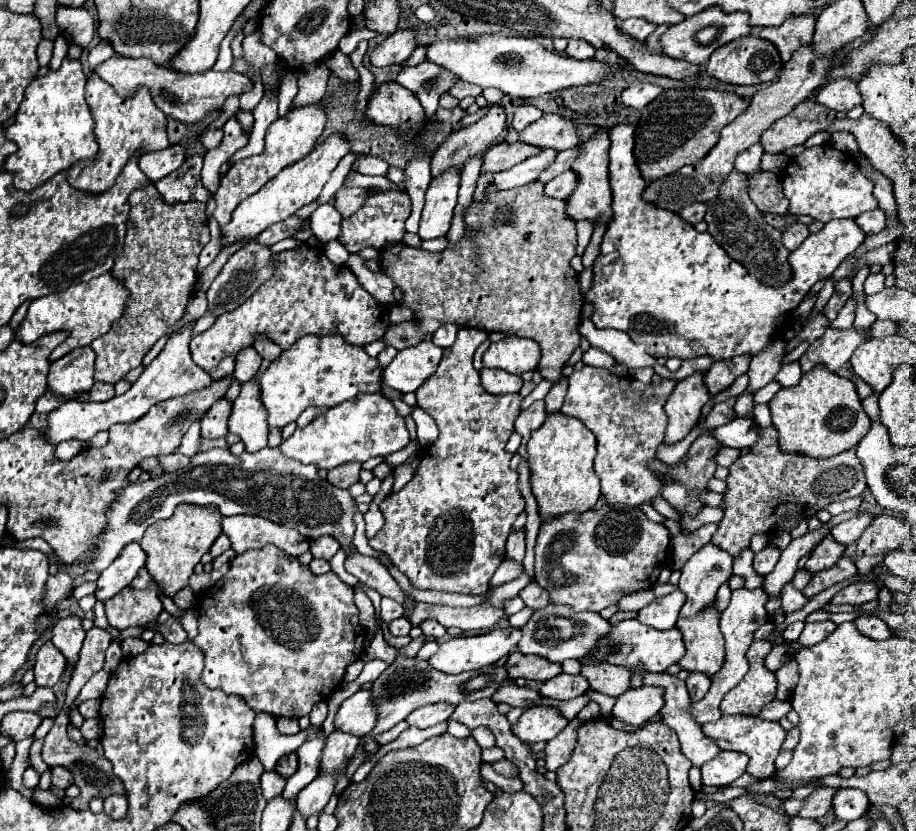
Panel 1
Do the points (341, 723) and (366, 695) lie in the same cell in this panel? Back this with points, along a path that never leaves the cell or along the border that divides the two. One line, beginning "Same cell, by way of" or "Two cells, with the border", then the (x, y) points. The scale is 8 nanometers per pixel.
Same cell, by way of (351, 710)

